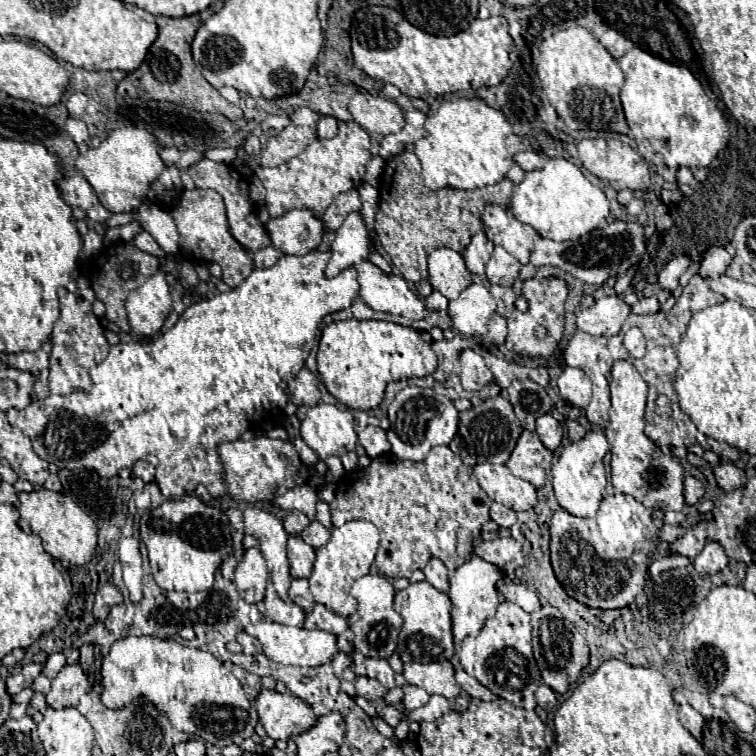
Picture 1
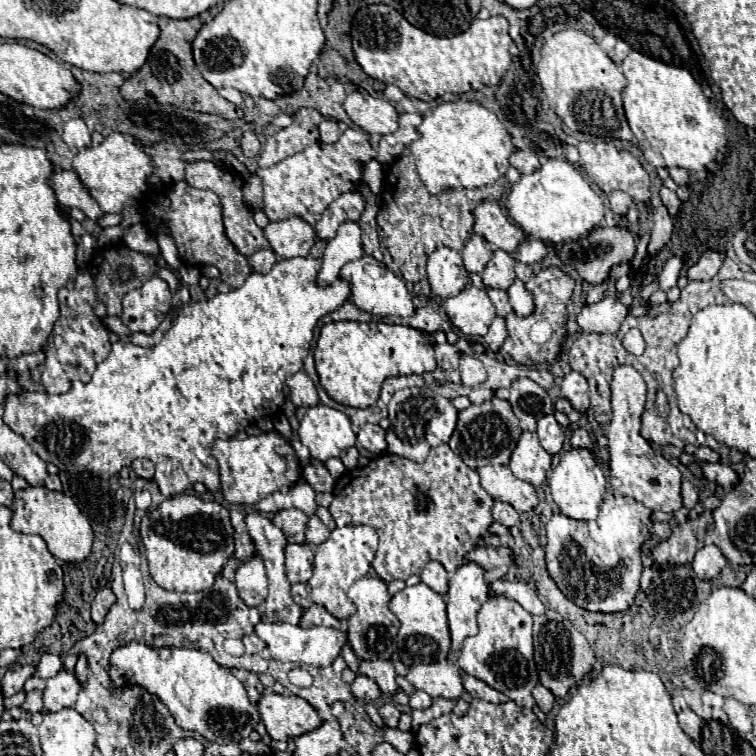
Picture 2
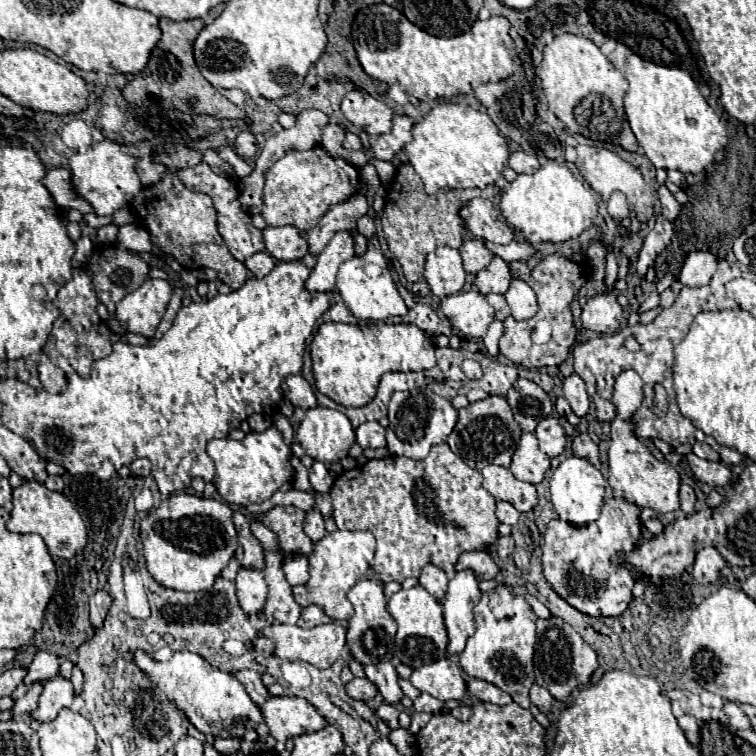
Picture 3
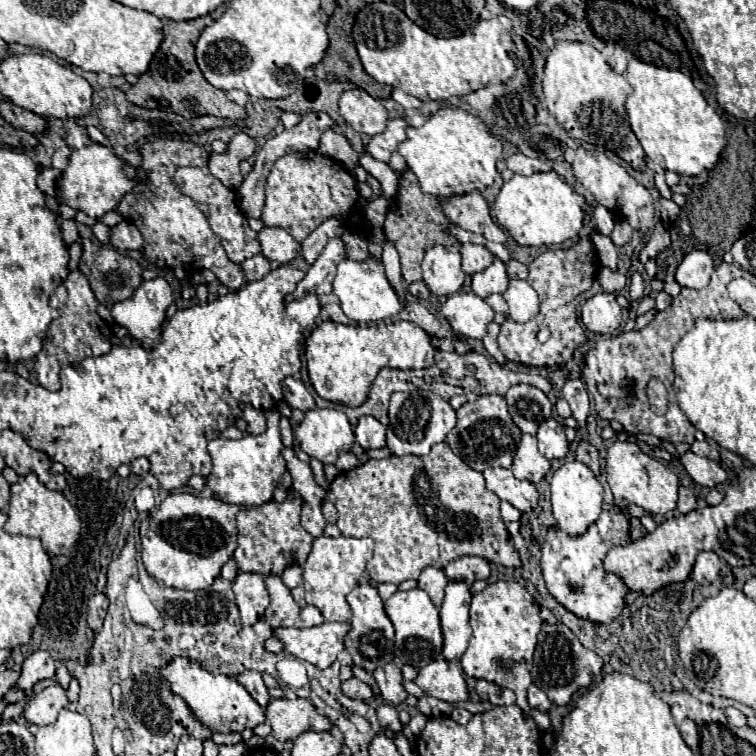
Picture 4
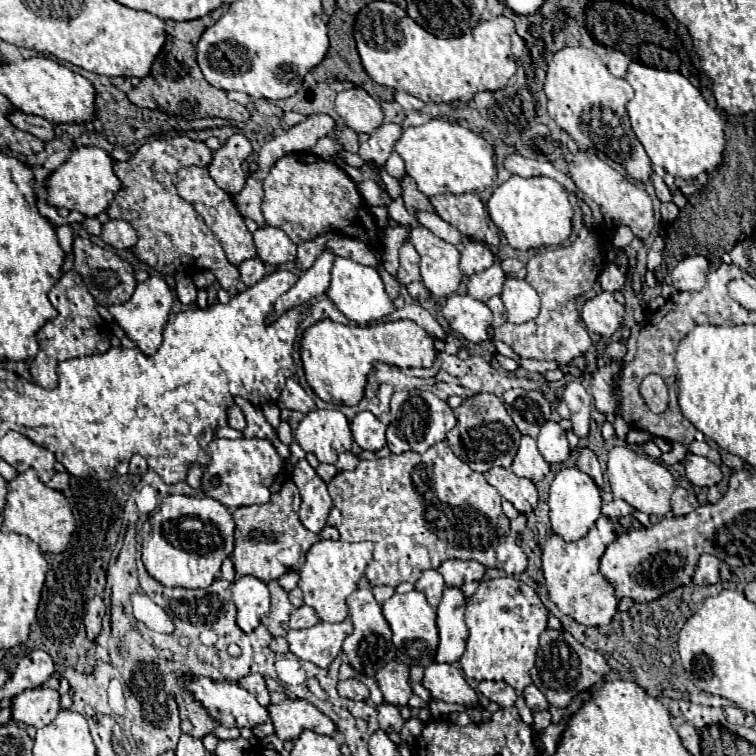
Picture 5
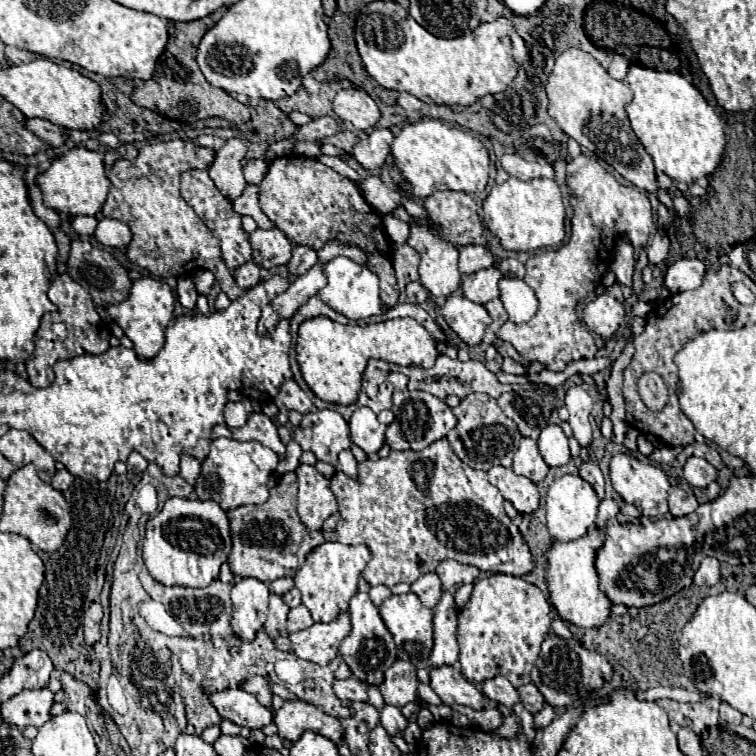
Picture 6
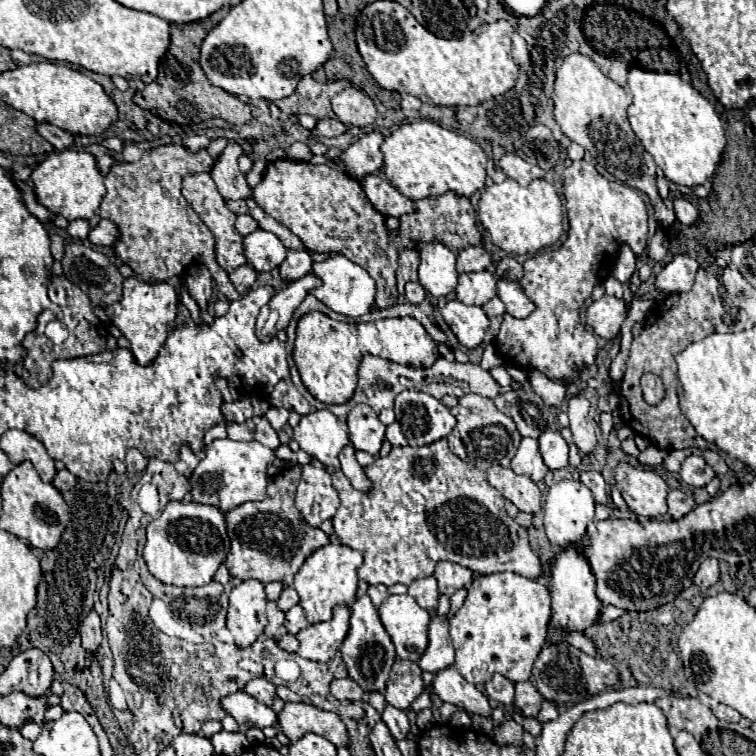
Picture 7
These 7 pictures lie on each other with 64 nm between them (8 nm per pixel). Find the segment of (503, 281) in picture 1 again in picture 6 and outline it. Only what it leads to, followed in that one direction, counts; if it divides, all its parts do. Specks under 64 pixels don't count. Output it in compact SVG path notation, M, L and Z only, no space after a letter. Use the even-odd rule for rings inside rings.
M486 268L474 274L466 274L462 276L462 282L460 282L462 296L476 304L486 304L500 296L500 290L498 290L500 278L502 274L498 268Z

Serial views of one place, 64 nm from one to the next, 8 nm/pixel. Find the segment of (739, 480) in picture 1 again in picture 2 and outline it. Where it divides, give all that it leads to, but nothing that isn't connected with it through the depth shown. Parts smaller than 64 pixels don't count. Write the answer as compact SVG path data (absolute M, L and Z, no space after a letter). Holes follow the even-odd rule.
M704 462L702 464L702 474L706 480L712 480L716 482L718 486L722 486L724 490L732 488L732 484L736 484L738 480L738 474L728 466L728 464L710 464L710 462Z

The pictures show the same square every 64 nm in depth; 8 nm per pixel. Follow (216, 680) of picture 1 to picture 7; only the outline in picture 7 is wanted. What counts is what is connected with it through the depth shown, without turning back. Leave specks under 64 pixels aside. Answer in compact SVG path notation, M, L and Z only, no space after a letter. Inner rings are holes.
M236 692L230 694L226 698L222 698L222 708L238 722L244 724L248 728L258 726L260 730L266 726L274 726L278 728L278 716L270 706L260 704L258 700L254 700L252 696L248 696L246 692Z

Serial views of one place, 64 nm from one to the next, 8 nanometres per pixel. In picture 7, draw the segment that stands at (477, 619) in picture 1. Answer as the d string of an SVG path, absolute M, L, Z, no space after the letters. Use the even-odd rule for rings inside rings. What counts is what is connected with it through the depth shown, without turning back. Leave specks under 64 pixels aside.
M440 596L438 614L432 618L428 626L428 648L424 656L418 660L418 666L424 672L436 674L454 664L454 648L448 634L448 618L446 618L448 610L450 610L450 598Z

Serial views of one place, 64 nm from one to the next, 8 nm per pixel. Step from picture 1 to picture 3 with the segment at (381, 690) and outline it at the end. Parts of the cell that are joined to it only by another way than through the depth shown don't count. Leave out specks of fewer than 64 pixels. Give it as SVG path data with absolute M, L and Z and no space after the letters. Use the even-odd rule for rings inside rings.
M352 678L348 684L346 684L346 694L354 700L362 700L362 702L368 702L376 696L376 686L368 680L368 678Z

